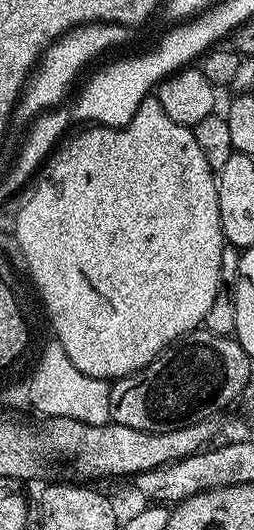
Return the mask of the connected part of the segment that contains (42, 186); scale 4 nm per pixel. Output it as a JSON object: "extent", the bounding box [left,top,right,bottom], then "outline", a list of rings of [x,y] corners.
{"extent":[19,96,227,380],"outline":[[[155,96],[147,97],[143,104],[139,104],[135,116],[131,116],[126,126],[93,124],[82,130],[85,131],[75,135],[70,142],[62,141],[40,167],[35,178],[33,202],[25,205],[25,214],[21,214],[19,219],[19,233],[21,246],[25,246],[25,255],[29,258],[29,266],[33,266],[36,282],[41,282],[43,297],[45,302],[49,302],[49,310],[53,313],[53,322],[57,322],[52,333],[56,341],[61,343],[63,352],[67,352],[71,364],[75,364],[79,372],[96,378],[116,380],[149,366],[151,360],[155,360],[166,346],[204,323],[218,290],[223,286],[221,257],[227,243],[219,220],[219,192],[215,172],[211,164],[207,164],[192,129],[183,124],[175,124],[175,120],[171,120],[171,116],[163,112],[163,104],[159,104]]]}

